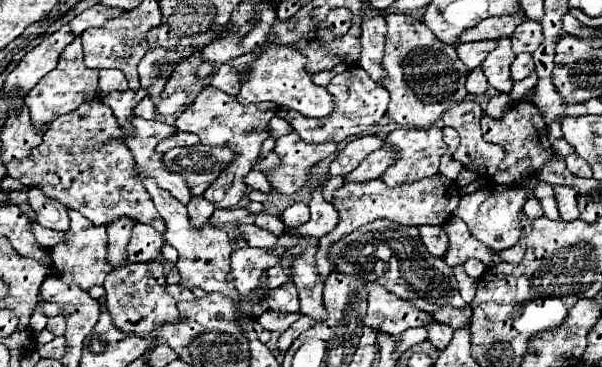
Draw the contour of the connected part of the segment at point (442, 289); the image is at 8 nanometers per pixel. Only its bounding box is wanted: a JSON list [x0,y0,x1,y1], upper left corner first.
[328,219,472,329]

